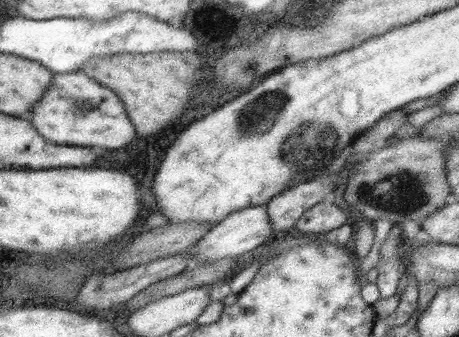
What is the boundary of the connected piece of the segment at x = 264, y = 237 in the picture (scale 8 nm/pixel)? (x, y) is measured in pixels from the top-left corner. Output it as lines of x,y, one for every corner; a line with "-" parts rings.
255,205
241,208
233,211
223,217
218,223
210,226
210,228
183,253
189,253
191,263
185,266
185,270
193,268
195,265
205,265
205,263
213,263
225,257
237,257
243,252
249,252
253,248
257,248
259,244
266,243
270,240
271,221
269,215
265,214
264,205

